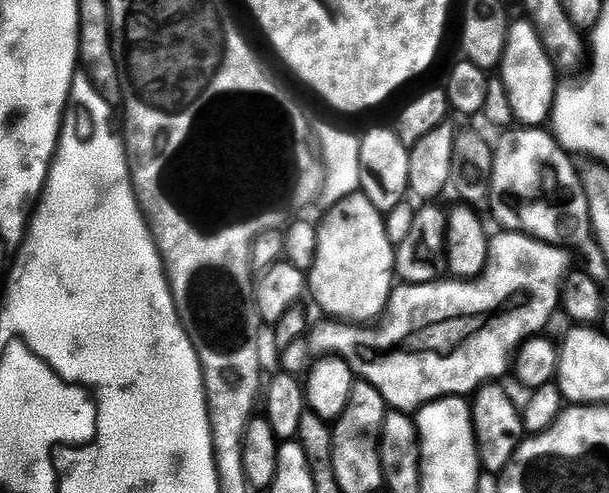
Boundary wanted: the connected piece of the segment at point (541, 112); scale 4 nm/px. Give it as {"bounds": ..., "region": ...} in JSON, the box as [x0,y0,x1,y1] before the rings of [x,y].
{"bounds":[500,18,559,128],"region":[[[529,18],[515,19],[510,25],[510,40],[506,44],[506,52],[502,55],[502,64],[514,64],[511,68],[503,67],[500,77],[503,86],[507,88],[508,101],[515,121],[527,128],[537,128],[545,125],[551,119],[554,111],[554,96],[558,92],[559,77],[554,77],[555,69],[550,68],[521,68],[518,64],[547,64],[551,63],[550,55],[538,37],[538,31]]]}

